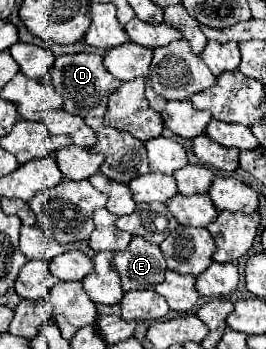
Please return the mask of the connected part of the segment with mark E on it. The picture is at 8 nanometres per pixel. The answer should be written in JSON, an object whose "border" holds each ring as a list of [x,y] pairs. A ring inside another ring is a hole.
{"border":[[[133,237],[125,251],[115,253],[115,267],[121,275],[123,291],[153,289],[167,271],[161,249],[141,237]]]}

